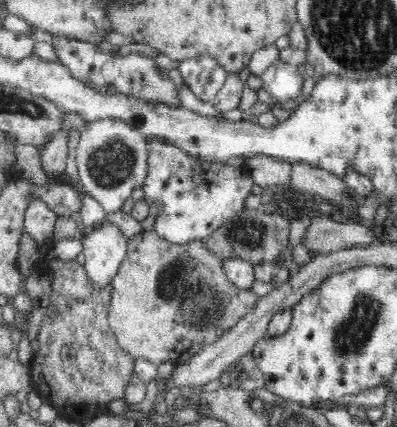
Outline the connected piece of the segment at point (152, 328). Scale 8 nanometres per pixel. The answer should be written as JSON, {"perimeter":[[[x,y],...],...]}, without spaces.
{"perimeter":[[[142,231],[127,239],[126,255],[112,283],[108,319],[119,346],[134,359],[145,359],[157,366],[176,360],[176,368],[230,331],[259,298],[251,290],[231,283],[222,260],[202,241],[173,244],[151,231]]]}

